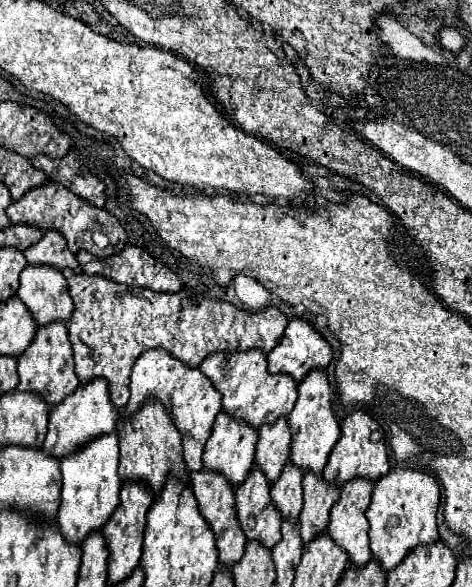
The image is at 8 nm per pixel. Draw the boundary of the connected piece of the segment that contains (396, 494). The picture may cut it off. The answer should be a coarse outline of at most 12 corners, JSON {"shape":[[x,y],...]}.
{"shape":[[420,468],[378,478],[372,554],[394,568],[438,540],[440,486]]}

